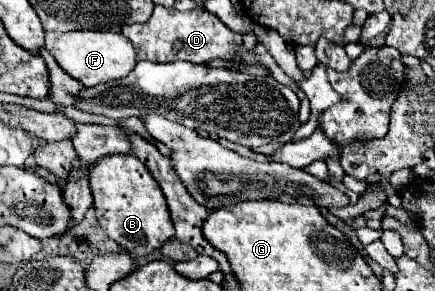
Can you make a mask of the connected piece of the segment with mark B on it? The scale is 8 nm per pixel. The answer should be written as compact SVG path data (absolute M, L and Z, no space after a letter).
M108 154L96 160L88 170L88 178L90 178L90 190L94 196L94 208L100 226L114 242L120 244L122 250L130 252L130 256L146 256L152 250L160 248L164 242L174 238L174 226L170 220L166 198L158 188L158 182L150 176L150 170L134 154Z

